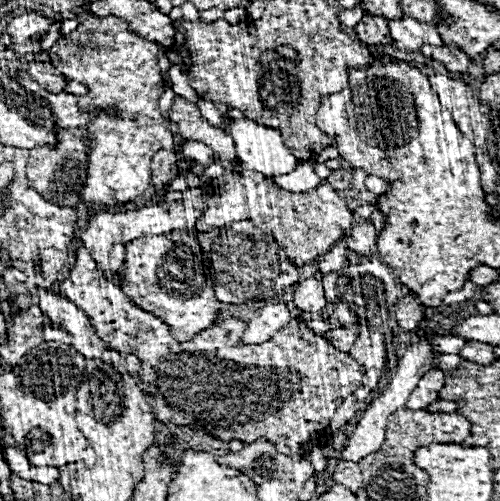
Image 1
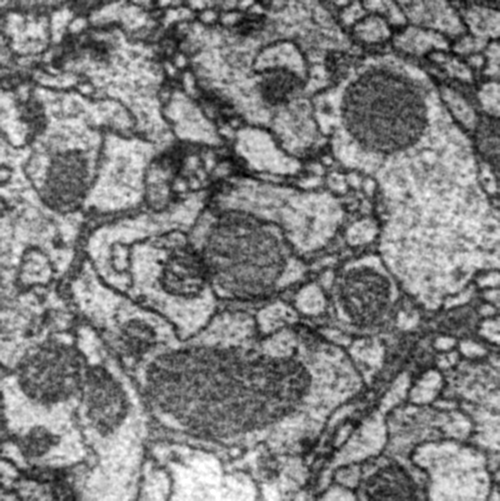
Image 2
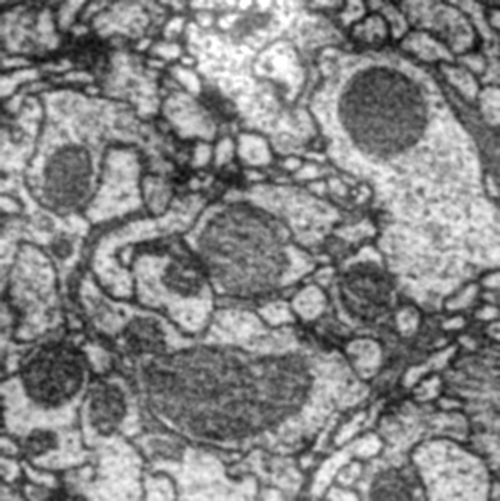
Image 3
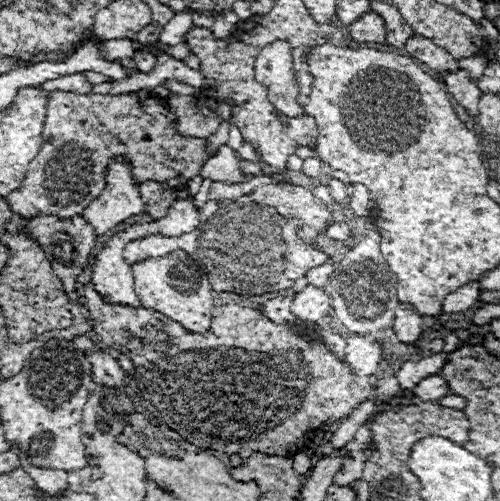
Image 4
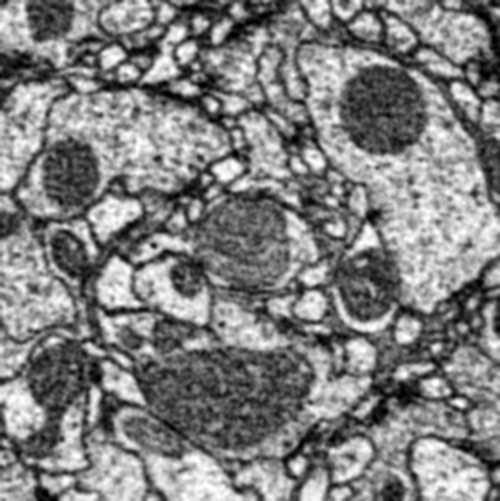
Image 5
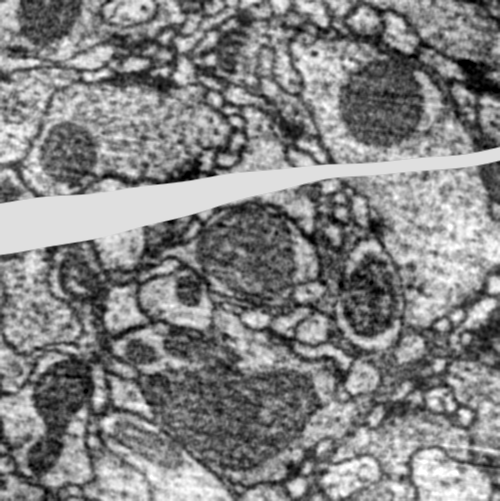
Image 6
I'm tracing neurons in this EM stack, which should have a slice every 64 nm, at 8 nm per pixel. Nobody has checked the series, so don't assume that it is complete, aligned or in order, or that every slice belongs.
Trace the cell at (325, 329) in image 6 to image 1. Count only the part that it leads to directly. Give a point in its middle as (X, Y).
(311, 297)

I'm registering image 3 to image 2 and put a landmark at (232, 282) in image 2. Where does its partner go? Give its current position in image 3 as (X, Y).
(232, 282)

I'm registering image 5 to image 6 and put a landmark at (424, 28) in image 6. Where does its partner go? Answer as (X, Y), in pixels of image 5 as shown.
(426, 36)

